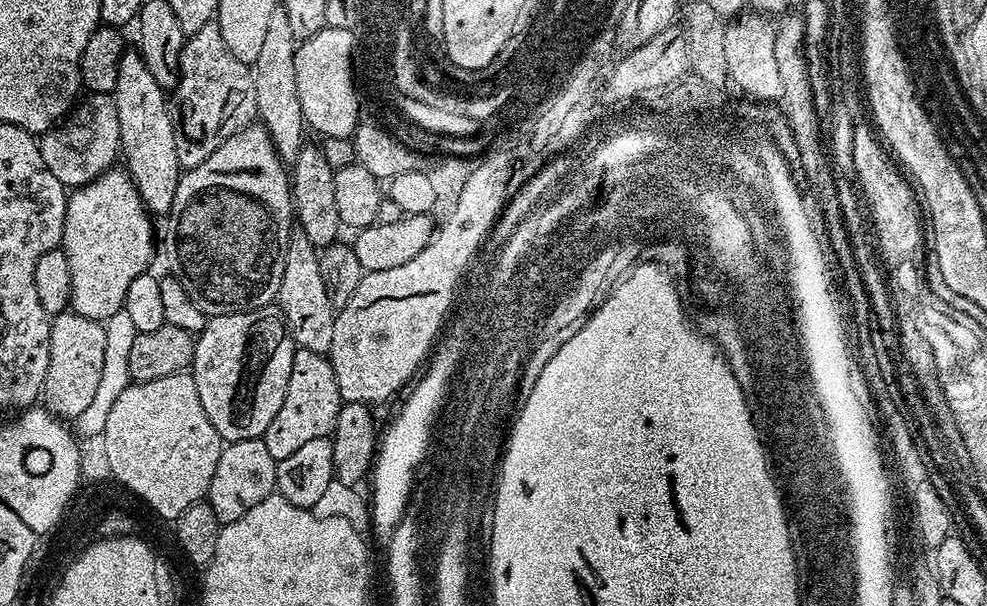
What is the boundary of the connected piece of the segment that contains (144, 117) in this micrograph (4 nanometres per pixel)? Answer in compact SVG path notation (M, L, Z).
M125 50L122 54L122 62L118 62L118 82L110 95L118 110L118 134L123 167L131 176L144 207L149 213L156 218L167 217L171 204L174 202L174 192L178 187L182 169L178 162L178 146L176 145L177 125L174 123L173 113L171 116L167 106L164 105L166 89L158 86L154 74L146 70L146 62L142 62L139 51Z

